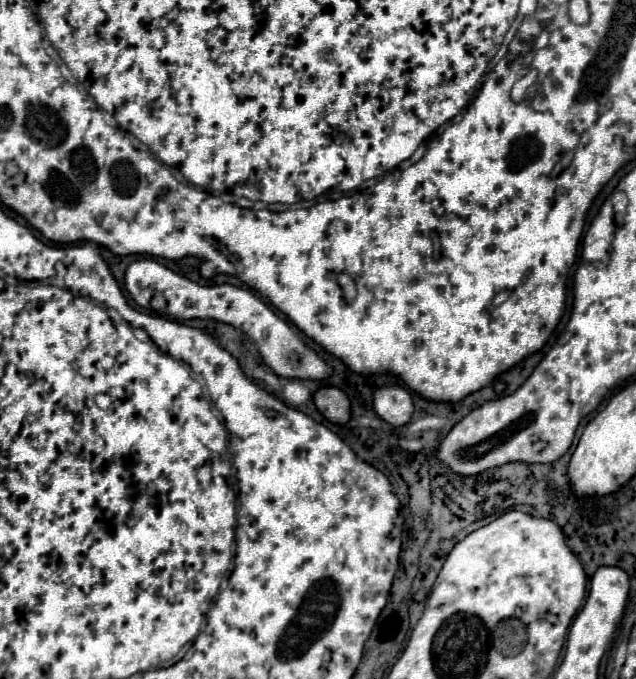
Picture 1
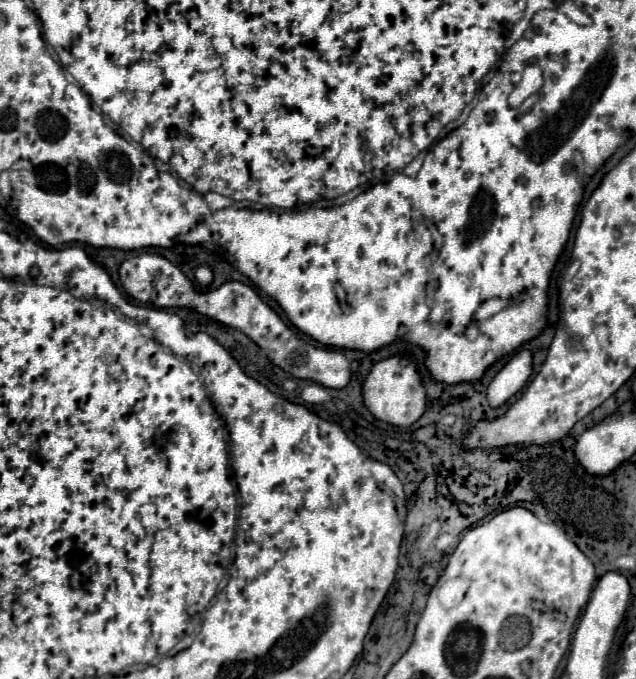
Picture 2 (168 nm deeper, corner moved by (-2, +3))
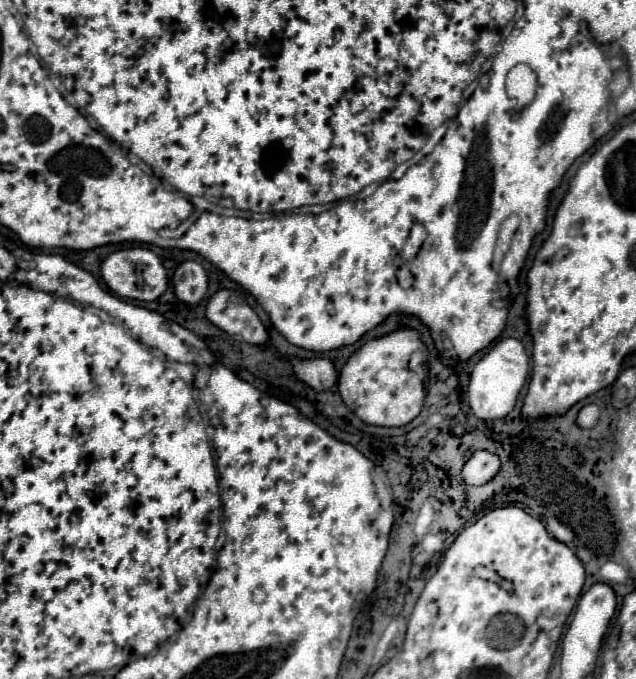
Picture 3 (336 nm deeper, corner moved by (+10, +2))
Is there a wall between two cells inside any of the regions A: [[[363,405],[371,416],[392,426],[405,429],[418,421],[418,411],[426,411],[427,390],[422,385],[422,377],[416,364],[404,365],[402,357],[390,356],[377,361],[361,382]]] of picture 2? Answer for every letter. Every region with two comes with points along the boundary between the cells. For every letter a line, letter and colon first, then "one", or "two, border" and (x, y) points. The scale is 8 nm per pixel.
A: one

